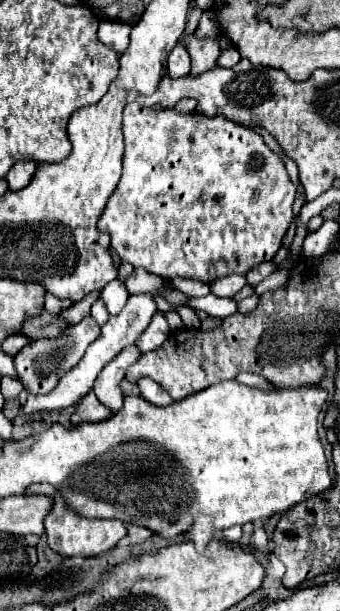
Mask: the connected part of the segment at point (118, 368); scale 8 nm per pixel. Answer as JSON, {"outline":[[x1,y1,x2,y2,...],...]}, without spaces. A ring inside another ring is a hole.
{"outline":[[135,346,125,348,117,358,113,358,105,370,97,376,93,392,105,408,109,408,113,414,123,408,123,395,121,391,121,381,125,378,125,370,139,358,139,350]]}

